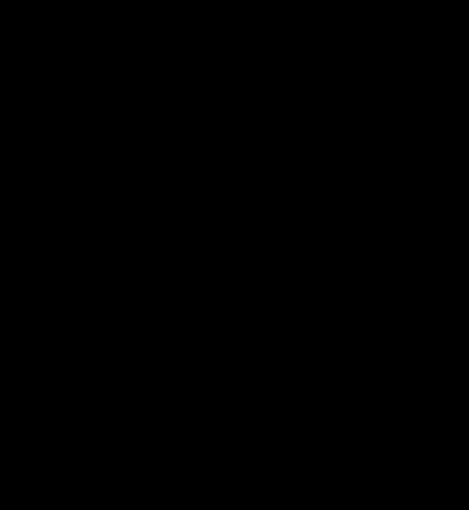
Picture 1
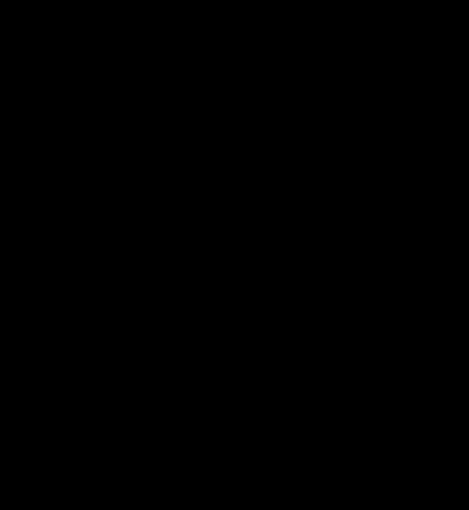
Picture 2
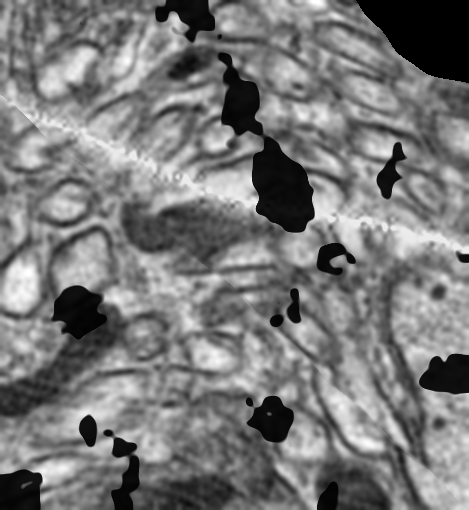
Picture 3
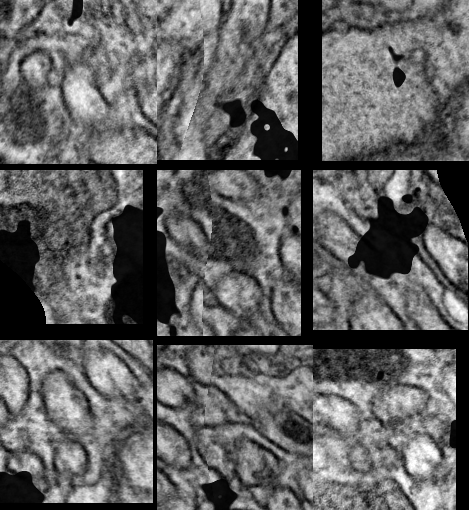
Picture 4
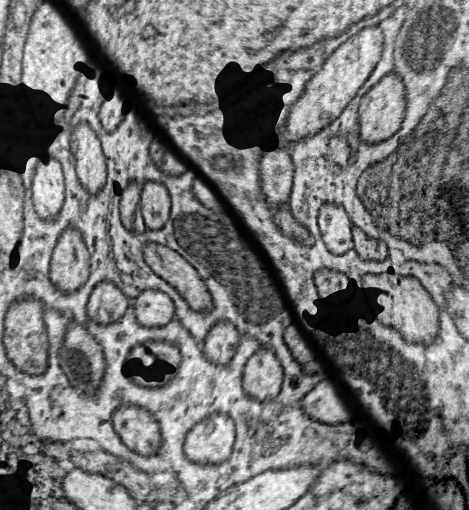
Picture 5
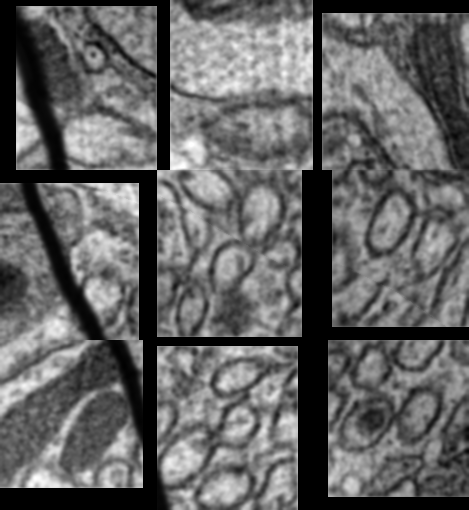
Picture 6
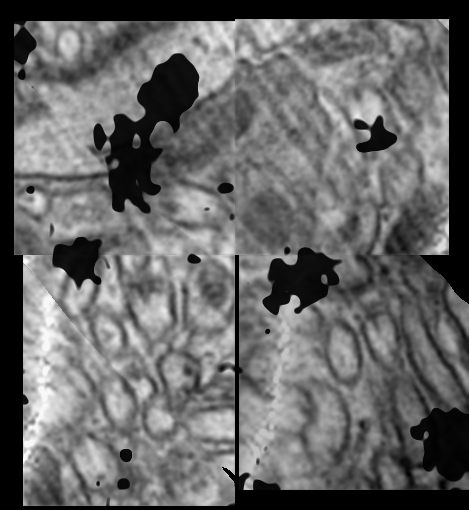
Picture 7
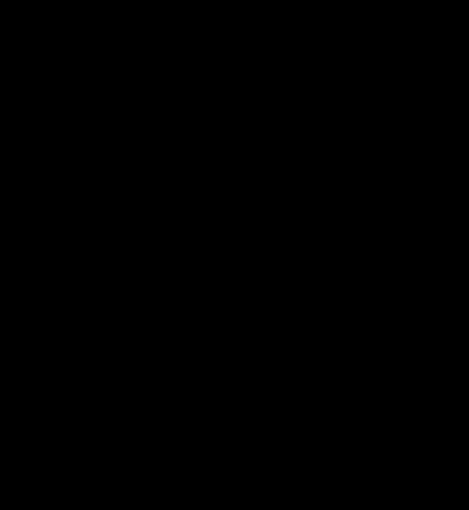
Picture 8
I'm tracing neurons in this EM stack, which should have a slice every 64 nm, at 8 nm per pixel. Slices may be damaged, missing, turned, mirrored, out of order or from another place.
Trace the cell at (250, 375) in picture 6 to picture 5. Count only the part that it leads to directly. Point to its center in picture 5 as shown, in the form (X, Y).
(168, 265)

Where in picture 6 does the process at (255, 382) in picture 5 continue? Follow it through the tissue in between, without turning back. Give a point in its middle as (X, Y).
(181, 462)

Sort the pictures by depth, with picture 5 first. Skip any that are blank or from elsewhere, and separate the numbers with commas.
5, 3, 4, 7, 6

